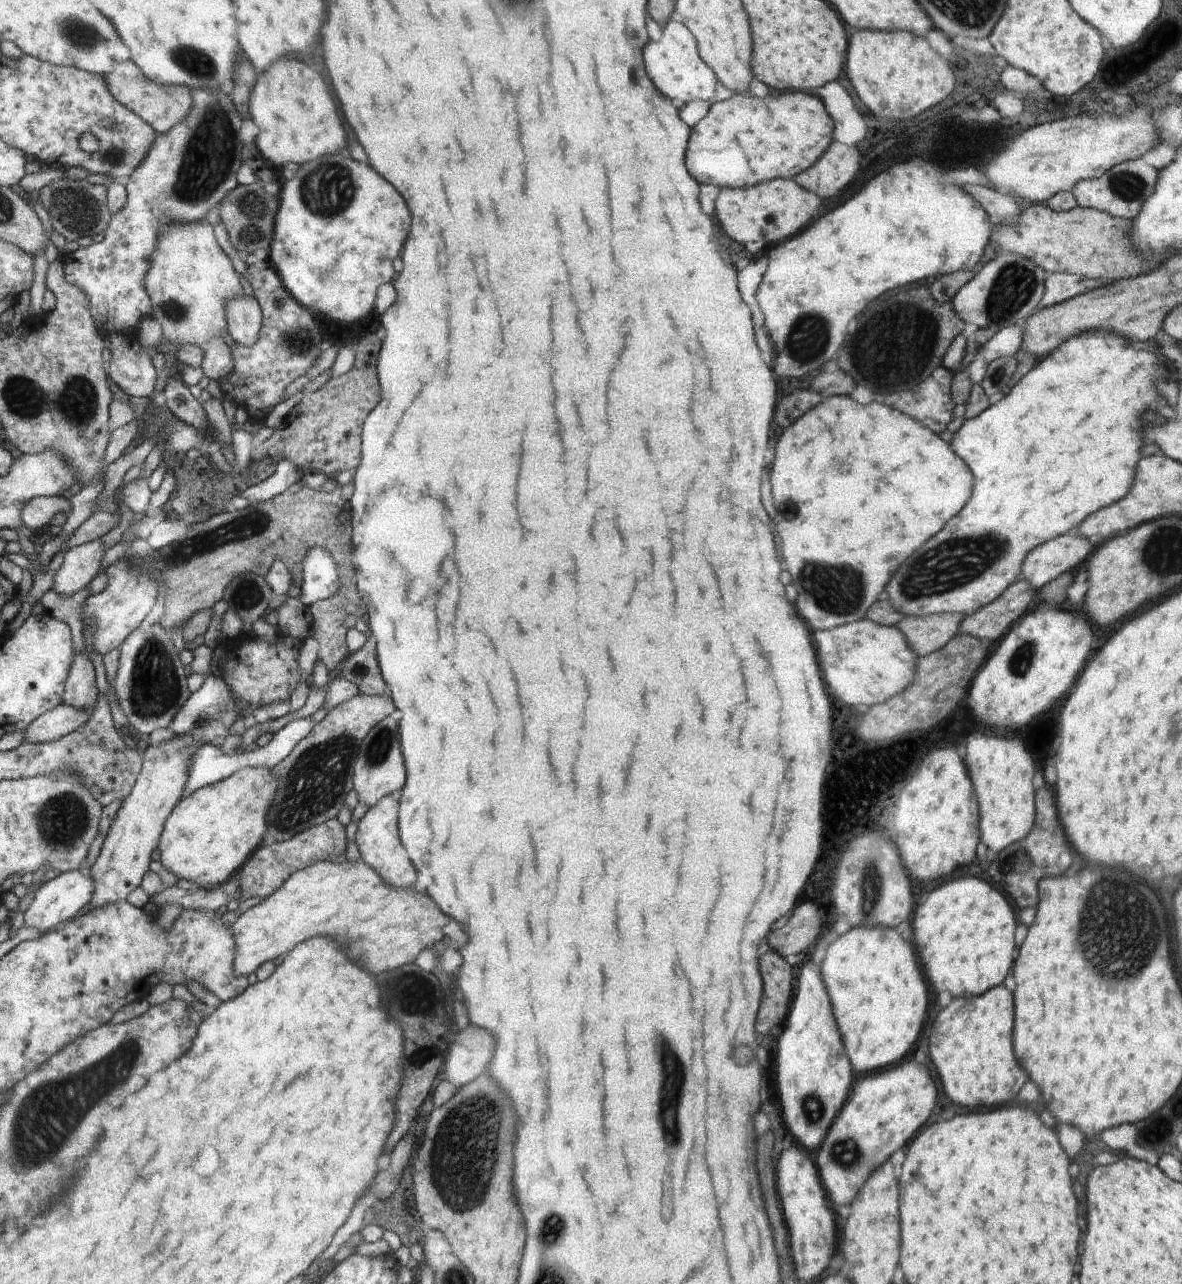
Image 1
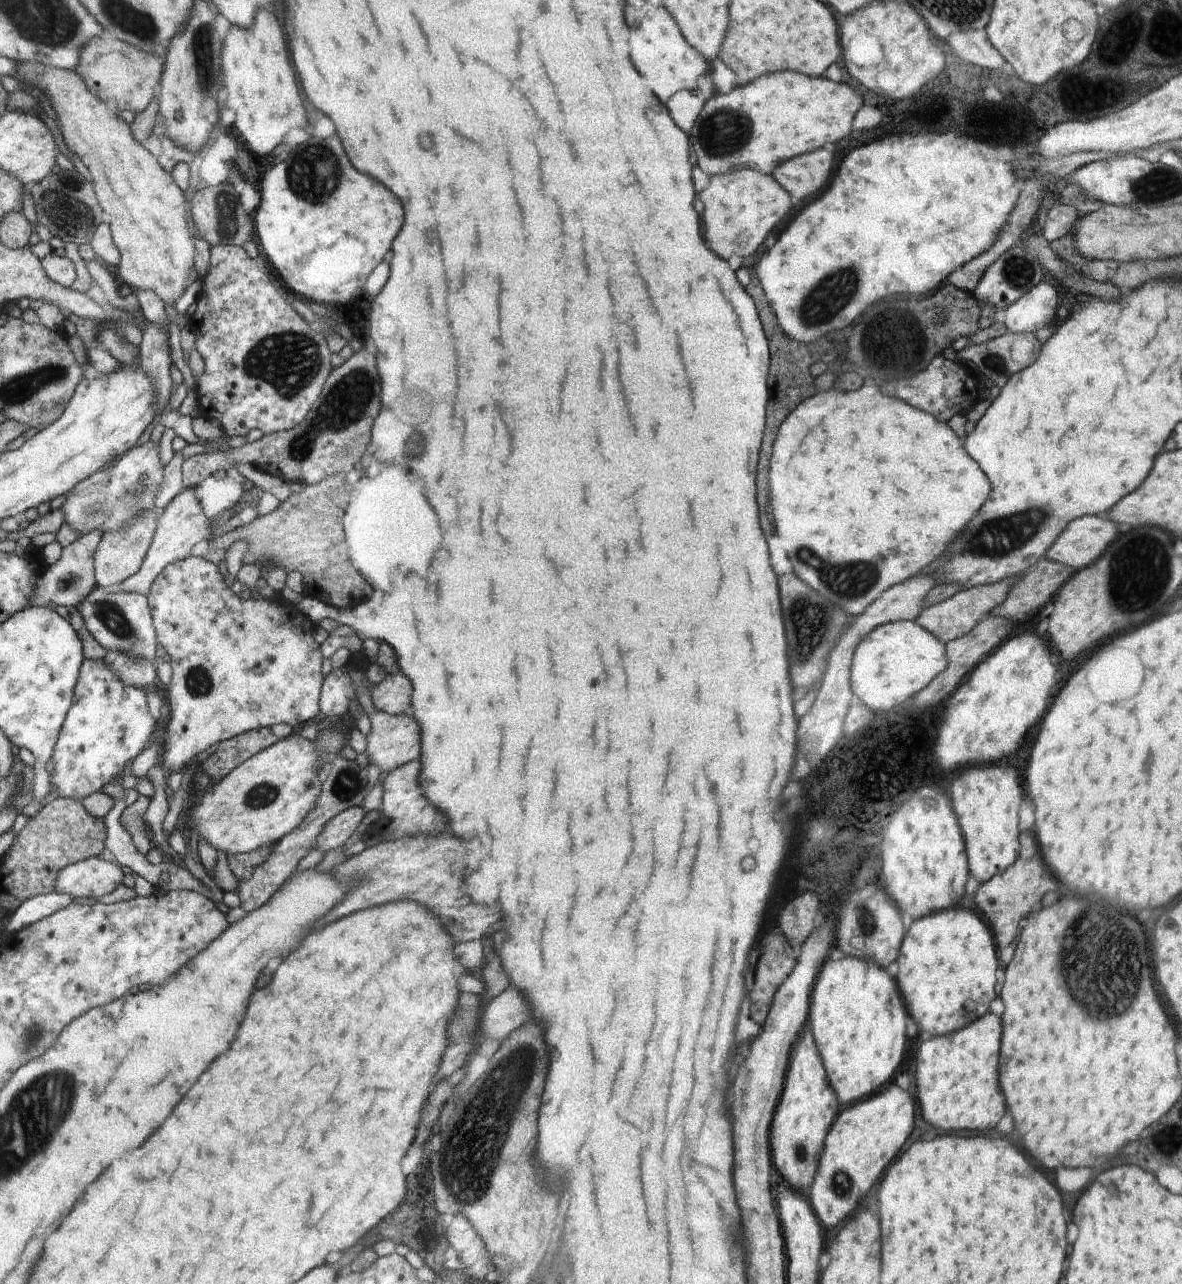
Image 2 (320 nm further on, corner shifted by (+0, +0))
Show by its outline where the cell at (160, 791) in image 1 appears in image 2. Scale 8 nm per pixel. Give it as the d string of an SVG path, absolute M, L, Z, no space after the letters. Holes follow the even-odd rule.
M189 555L182 560L177 560L170 564L157 580L153 582L152 588L148 592L148 602L152 617L152 622L156 631L157 642L160 642L170 656L170 664L173 670L172 679L168 684L168 697L170 722L165 726L164 744L160 751L160 760L165 759L167 774L172 768L178 770L183 766L194 763L194 756L199 752L205 755L205 749L212 744L218 744L232 737L238 736L240 733L249 731L250 729L272 728L274 725L281 723L289 724L291 727L302 722L308 722L312 718L316 718L318 710L318 696L320 694L320 686L322 686L322 672L320 672L320 662L322 662L322 654L320 654L321 646L318 646L314 640L314 624L310 622L310 618L304 618L304 614L300 614L296 610L296 605L284 601L282 598L268 600L263 596L250 597L250 600L240 600L222 580L216 563L205 559L204 557L195 557Z

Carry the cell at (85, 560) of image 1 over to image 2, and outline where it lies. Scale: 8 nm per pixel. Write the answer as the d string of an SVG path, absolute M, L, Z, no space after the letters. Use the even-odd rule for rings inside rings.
M154 511L138 517L133 524L123 527L117 533L101 536L96 552L94 553L95 581L98 586L119 586L122 581L136 574L144 564L146 553L152 544L153 534L156 532L157 514Z

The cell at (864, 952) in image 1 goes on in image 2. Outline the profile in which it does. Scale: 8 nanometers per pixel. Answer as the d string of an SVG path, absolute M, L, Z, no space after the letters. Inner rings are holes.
M851 956L826 962L813 990L809 1028L817 1041L818 1052L826 1066L826 1074L830 1076L829 1083L842 1107L854 1104L856 1100L870 1096L872 1092L882 1090L890 1082L894 1070L902 1062L906 1048L906 1016L907 1006L897 982L875 962L853 959Z

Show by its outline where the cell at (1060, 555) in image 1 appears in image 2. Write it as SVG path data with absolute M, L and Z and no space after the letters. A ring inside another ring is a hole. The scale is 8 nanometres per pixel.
M1104 515L1078 517L1066 525L1044 558L1079 570L1100 558L1118 536L1118 524Z

